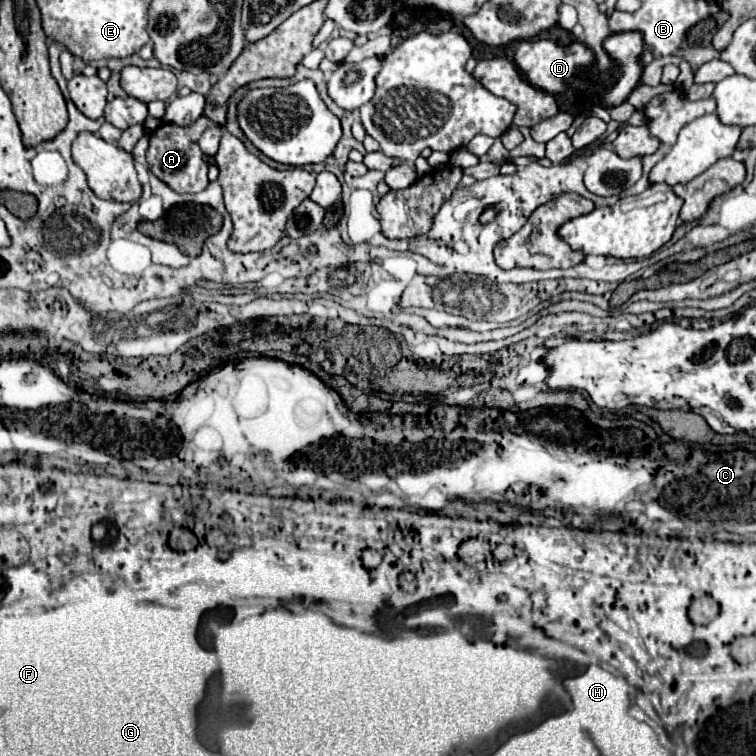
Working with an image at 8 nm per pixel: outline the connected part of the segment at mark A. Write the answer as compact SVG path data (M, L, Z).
M203 115L193 125L175 127L173 123L161 123L151 133L149 149L147 149L149 171L177 193L197 193L209 185L209 179L207 179L209 165L203 157L203 151L197 145L201 133L207 129L207 123L209 123L209 119Z

